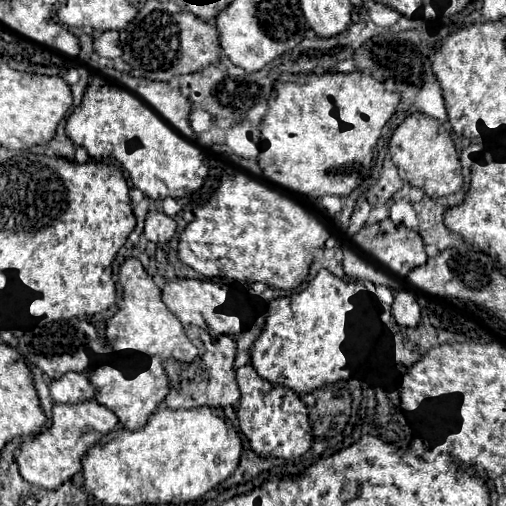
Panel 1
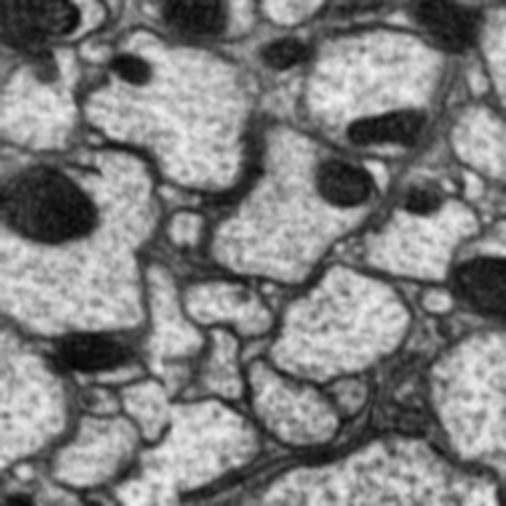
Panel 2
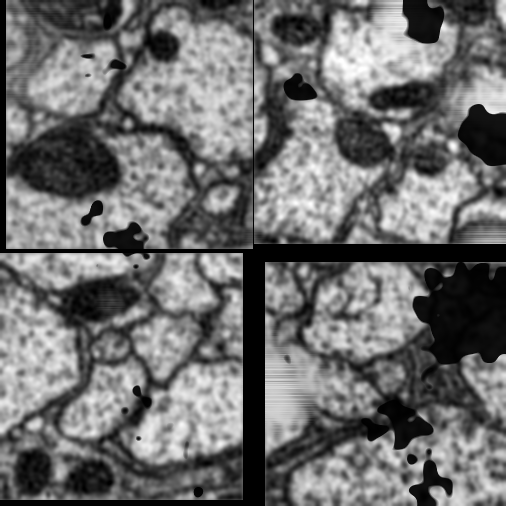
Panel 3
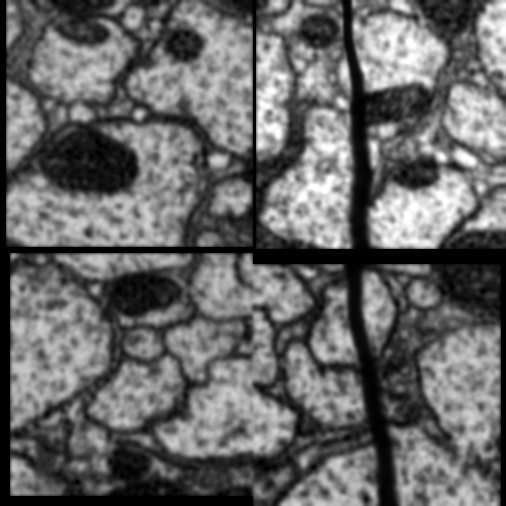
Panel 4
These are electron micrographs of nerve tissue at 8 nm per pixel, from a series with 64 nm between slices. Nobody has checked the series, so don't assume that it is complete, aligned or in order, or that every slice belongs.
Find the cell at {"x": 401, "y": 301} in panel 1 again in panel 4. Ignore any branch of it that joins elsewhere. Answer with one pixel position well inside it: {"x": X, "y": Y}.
{"x": 423, "y": 294}

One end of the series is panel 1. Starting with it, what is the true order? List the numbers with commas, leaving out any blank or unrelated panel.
1, 3, 2, 4

